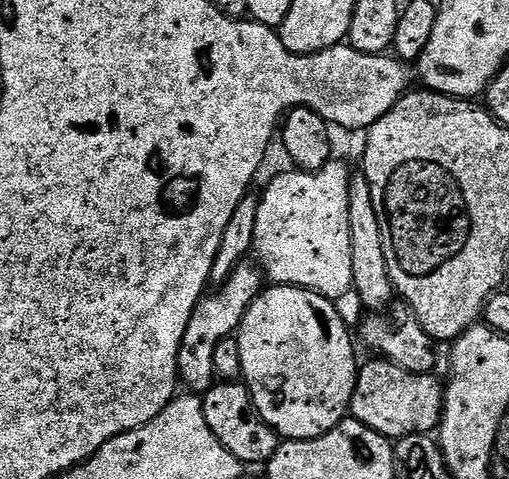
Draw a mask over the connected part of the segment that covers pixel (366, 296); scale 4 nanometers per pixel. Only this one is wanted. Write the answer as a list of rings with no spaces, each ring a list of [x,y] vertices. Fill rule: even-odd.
[[[354,174],[350,177],[350,193],[348,194],[348,230],[352,234],[352,278],[354,279],[353,291],[358,292],[362,304],[371,313],[378,314],[390,304],[390,299],[395,299],[394,283],[390,281],[390,271],[384,250],[384,234],[380,234],[380,218],[376,218],[376,206],[372,206],[372,190],[365,175]]]

